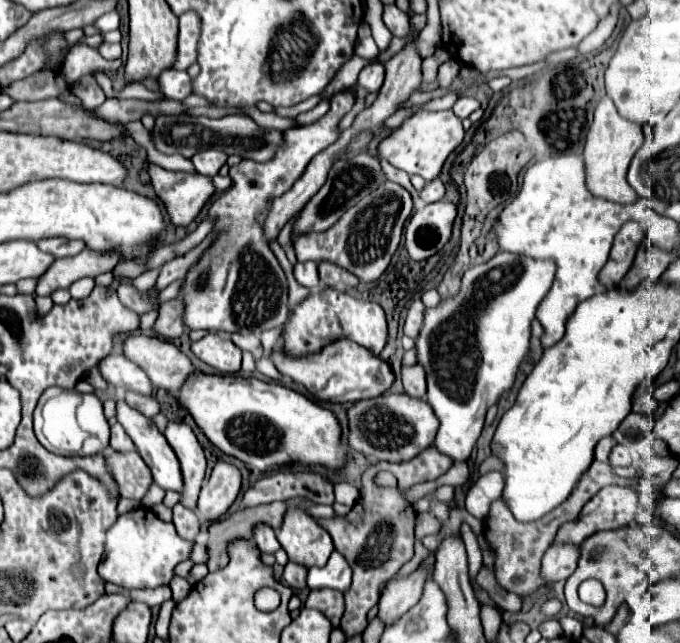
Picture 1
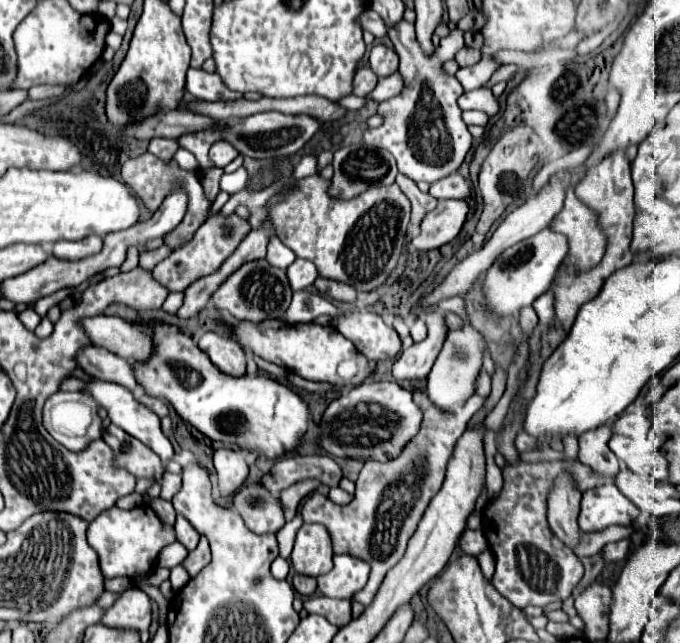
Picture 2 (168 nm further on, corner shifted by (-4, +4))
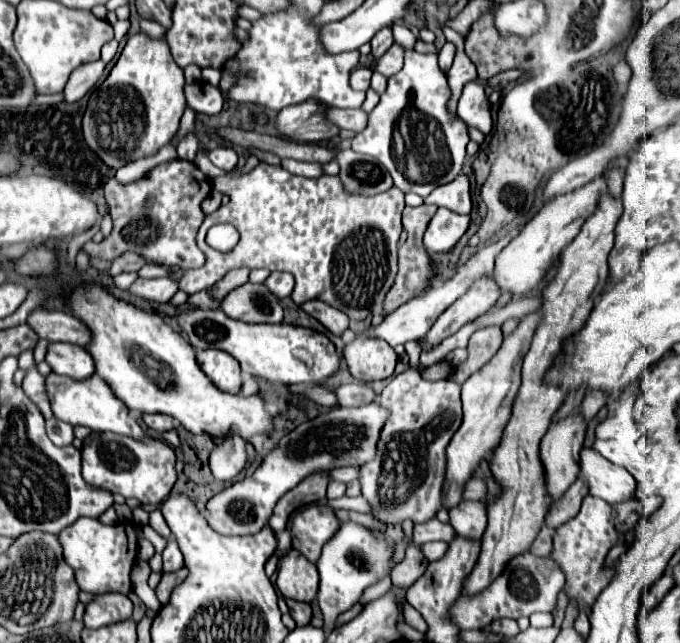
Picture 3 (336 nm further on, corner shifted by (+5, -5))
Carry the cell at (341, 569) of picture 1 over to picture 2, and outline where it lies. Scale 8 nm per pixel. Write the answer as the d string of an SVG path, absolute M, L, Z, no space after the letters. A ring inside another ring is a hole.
M336 554L334 568L328 574L318 576L318 588L328 598L352 600L352 596L364 588L368 572L368 562L362 562L350 554Z

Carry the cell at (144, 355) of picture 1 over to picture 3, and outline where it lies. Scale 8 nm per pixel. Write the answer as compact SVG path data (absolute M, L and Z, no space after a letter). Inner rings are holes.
M37 309L29 321L27 321L33 331L47 339L49 343L63 341L63 343L73 343L79 347L87 347L93 339L91 329L77 317L61 311L47 311L47 309Z

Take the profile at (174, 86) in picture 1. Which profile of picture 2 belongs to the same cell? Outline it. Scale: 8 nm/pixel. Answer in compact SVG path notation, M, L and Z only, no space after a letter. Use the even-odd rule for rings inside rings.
M190 68L188 70L188 78L186 78L186 90L198 98L198 100L206 100L206 102L216 102L216 100L238 100L242 98L242 94L232 92L230 88L226 88L226 84L222 82L222 78L218 74L208 74L202 68Z

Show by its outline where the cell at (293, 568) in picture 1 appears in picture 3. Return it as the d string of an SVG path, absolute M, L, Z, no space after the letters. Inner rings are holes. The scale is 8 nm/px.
M285 599L289 605L289 613L291 617L297 621L297 625L307 625L311 619L311 605L309 603L301 603L301 601L293 601L293 599Z

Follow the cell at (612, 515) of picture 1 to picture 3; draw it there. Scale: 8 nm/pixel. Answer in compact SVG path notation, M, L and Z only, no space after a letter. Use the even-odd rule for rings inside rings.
M587 495L583 499L583 505L573 519L557 527L551 557L565 571L567 575L565 591L571 599L579 603L579 609L589 611L593 601L599 597L599 593L609 583L611 573L601 573L601 571L603 571L603 563L605 563L609 549L615 545L617 545L617 529L613 523L613 507L605 503L603 499L595 499L593 495Z

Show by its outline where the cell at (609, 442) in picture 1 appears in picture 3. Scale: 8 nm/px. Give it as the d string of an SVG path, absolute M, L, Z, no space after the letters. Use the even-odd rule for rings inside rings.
M579 477L565 493L565 497L553 507L553 511L549 513L549 519L547 519L547 525L549 527L559 527L563 525L565 521L569 521L573 515L577 515L579 507L581 507L581 501L583 497L589 495L589 487L585 485L585 479Z

